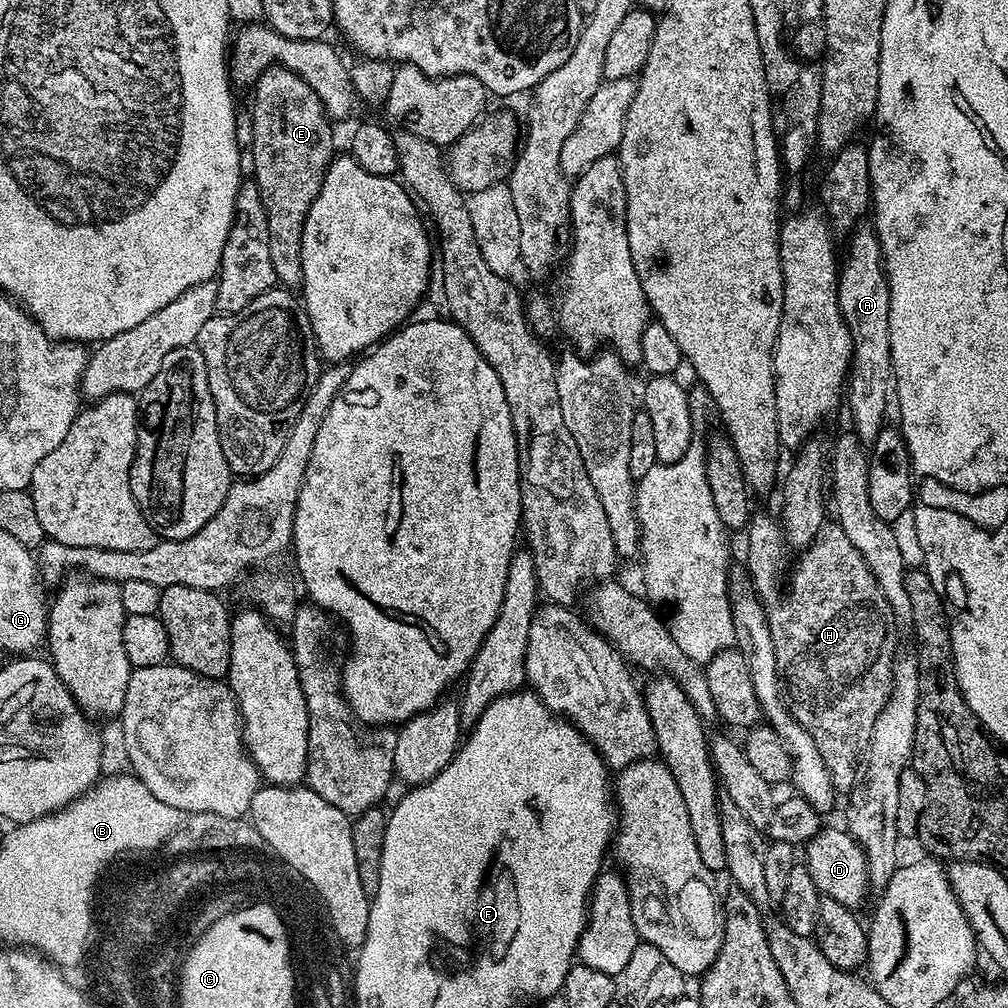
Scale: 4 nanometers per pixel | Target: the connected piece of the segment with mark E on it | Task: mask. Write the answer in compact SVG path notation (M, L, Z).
M283 66L268 68L256 80L254 91L256 97L252 100L250 121L254 134L254 170L251 175L266 210L266 226L270 226L270 262L274 265L276 283L289 290L296 290L304 283L300 235L310 214L310 206L314 198L318 198L318 190L322 190L324 175L337 151L336 144L332 141L332 128L328 125L329 113L325 112L318 94L314 94L314 90L310 90L310 86L298 74Z

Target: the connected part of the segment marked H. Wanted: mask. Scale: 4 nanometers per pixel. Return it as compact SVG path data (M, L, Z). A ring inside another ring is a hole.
M753 515L748 521L746 535L752 540L760 540L756 548L748 552L748 572L752 575L749 576L750 583L756 588L756 597L762 602L768 619L790 714L804 727L806 734L810 734L814 746L818 746L818 754L822 754L822 762L826 762L830 782L837 793L851 793L862 776L862 761L868 751L868 743L872 741L874 722L878 722L878 714L882 714L882 706L886 706L892 693L892 666L898 648L888 644L888 631L894 628L894 624L886 598L874 574L870 574L870 566L866 566L862 554L858 554L850 538L846 538L840 524L825 523L814 542L799 553L800 561L792 572L788 592L784 592L784 584L780 581L785 549L768 548L764 541L781 539L782 528L777 517Z

